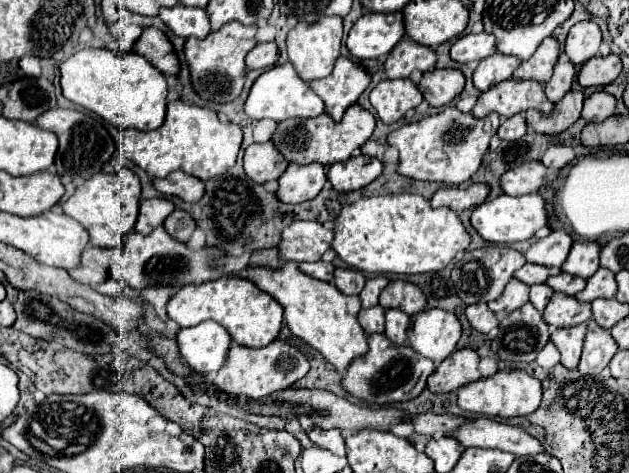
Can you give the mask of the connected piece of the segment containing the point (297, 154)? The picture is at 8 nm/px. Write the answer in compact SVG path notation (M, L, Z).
M352 104L346 110L342 122L334 122L326 112L316 118L308 118L308 120L284 120L278 124L272 140L274 140L276 148L280 148L286 162L296 162L296 164L320 162L320 164L328 166L328 164L344 162L346 158L350 158L352 152L356 148L360 148L372 136L374 122L376 120L368 110L364 110L358 104Z

